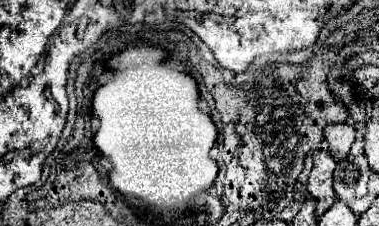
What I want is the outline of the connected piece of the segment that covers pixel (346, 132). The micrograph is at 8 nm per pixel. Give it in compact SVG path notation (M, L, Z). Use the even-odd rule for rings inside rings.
M332 123L324 129L324 137L328 141L328 151L336 161L340 161L348 155L350 145L354 143L354 135L356 135L356 129L350 123Z

